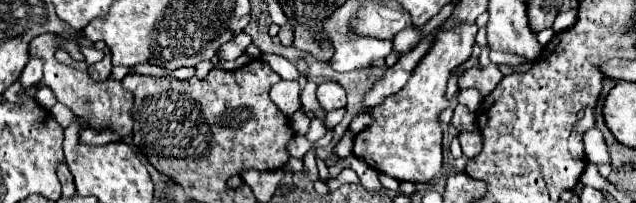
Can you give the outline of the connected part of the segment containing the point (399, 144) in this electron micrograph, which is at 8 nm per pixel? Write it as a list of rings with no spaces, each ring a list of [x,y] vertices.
[[[463,24],[449,30],[441,26],[431,48],[423,56],[423,62],[415,66],[405,88],[379,104],[371,114],[375,122],[355,136],[353,154],[357,158],[365,160],[373,170],[385,172],[399,182],[429,182],[441,172],[443,130],[437,118],[441,110],[449,106],[449,100],[445,100],[449,74],[470,58],[478,29],[476,24]]]

